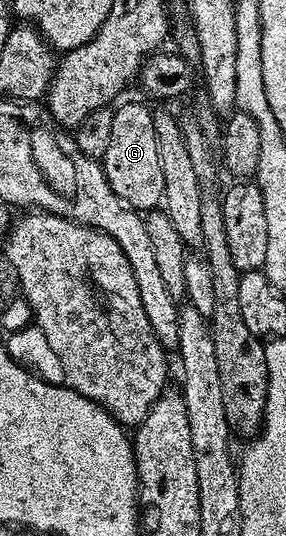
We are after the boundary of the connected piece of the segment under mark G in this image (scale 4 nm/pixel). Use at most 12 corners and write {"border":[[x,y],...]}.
{"border":[[112,110],[106,180],[141,212],[164,201],[153,111]]}

